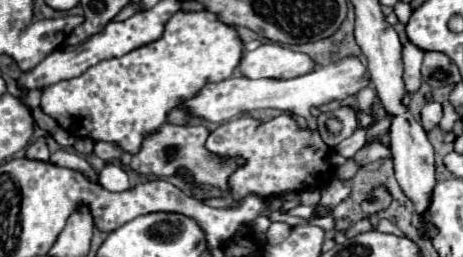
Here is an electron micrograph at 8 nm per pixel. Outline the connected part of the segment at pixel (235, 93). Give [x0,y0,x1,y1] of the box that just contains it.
[182,57,368,123]

